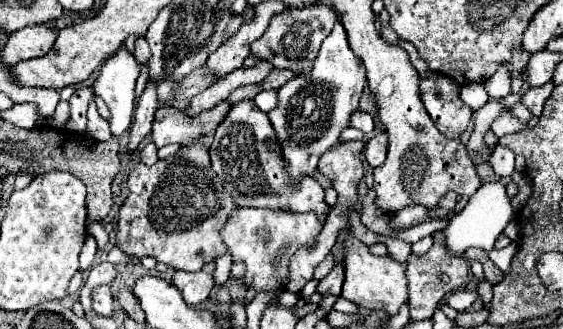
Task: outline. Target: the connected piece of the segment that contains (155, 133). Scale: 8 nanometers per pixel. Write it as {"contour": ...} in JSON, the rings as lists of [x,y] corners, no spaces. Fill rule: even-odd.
{"contour":[[[227,101],[215,105],[215,109],[207,109],[207,113],[201,113],[199,117],[187,117],[183,113],[175,113],[173,109],[157,109],[151,137],[157,147],[163,147],[167,143],[181,143],[189,145],[199,141],[203,133],[211,133],[217,129],[219,121],[223,121],[225,113],[231,109]]]}

